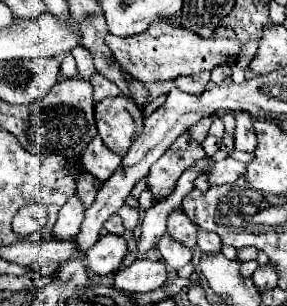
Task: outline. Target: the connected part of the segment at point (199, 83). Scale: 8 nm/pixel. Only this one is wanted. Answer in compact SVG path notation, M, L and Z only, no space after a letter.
M202 72L202 74L196 74L196 76L182 76L182 78L176 78L176 86L188 94L202 94L206 90L206 84L210 80L210 72Z

